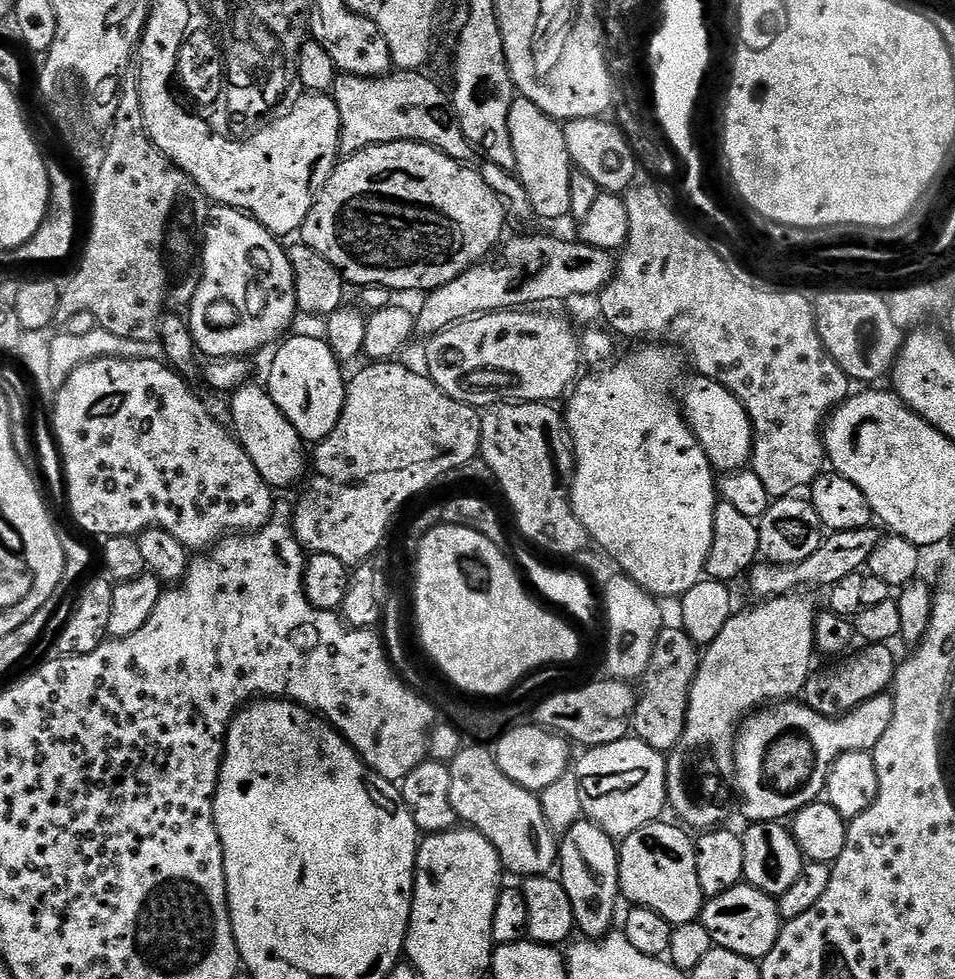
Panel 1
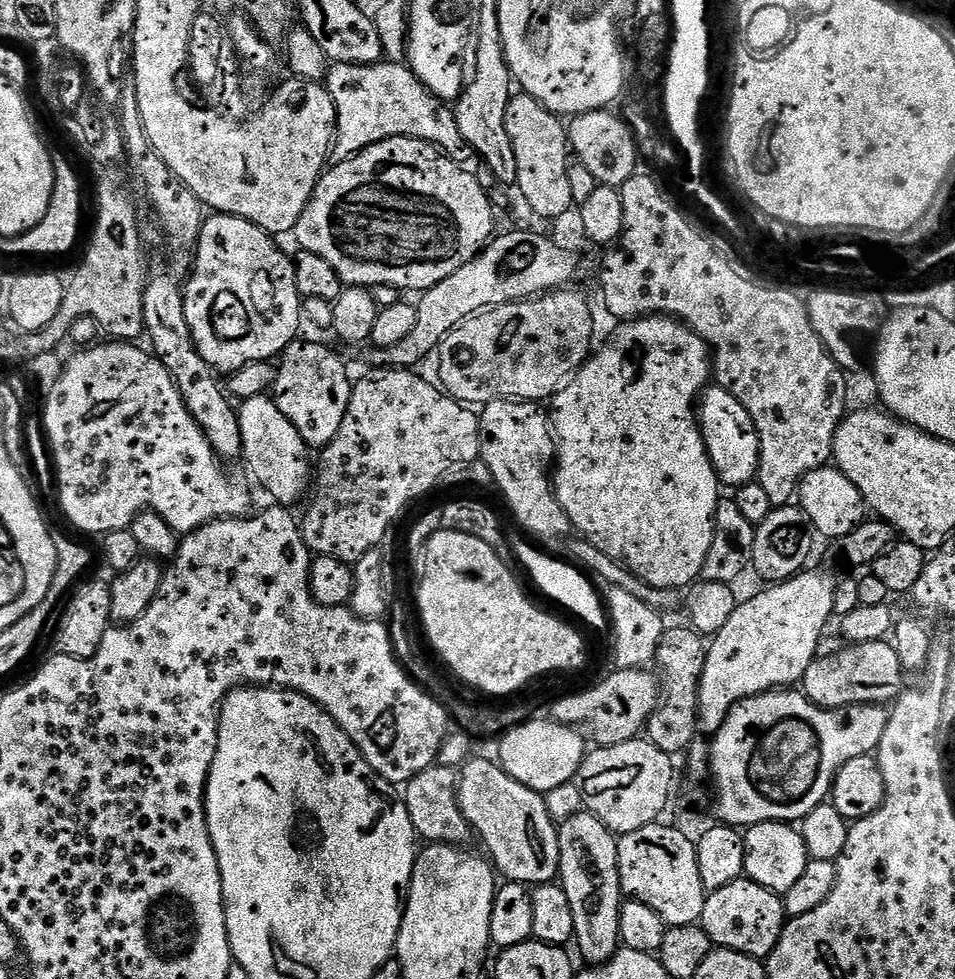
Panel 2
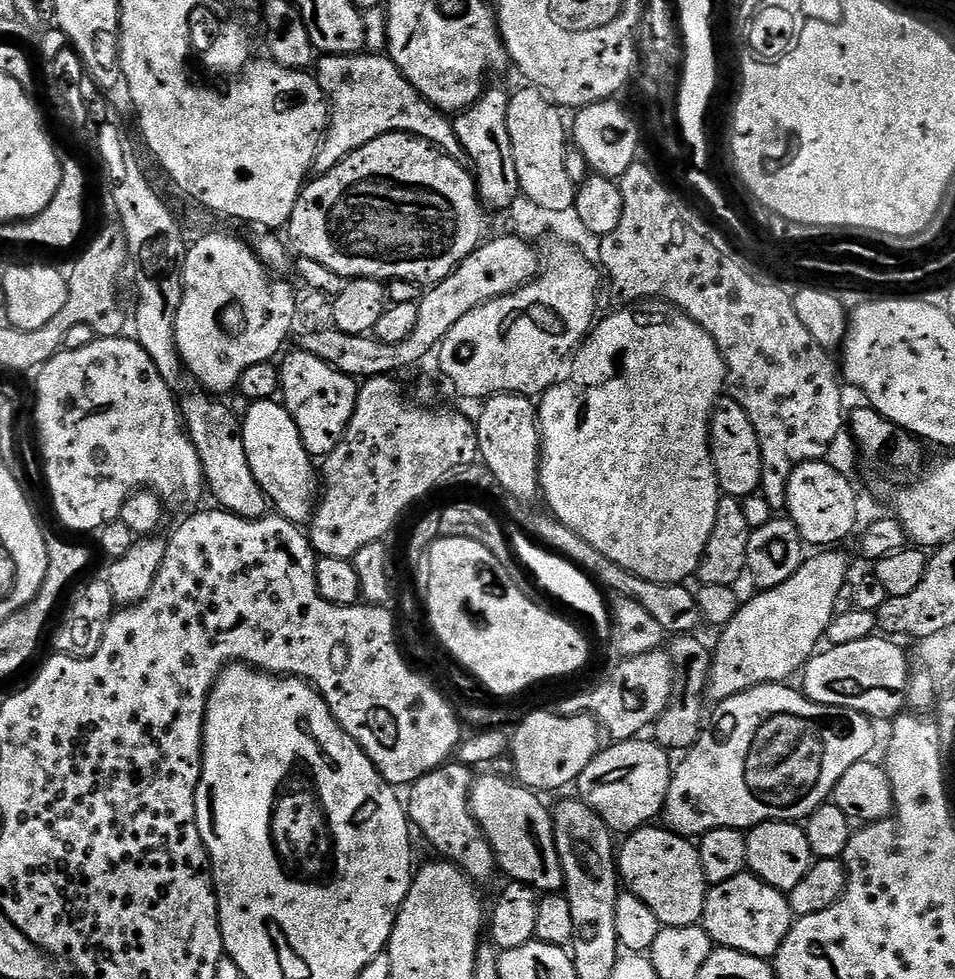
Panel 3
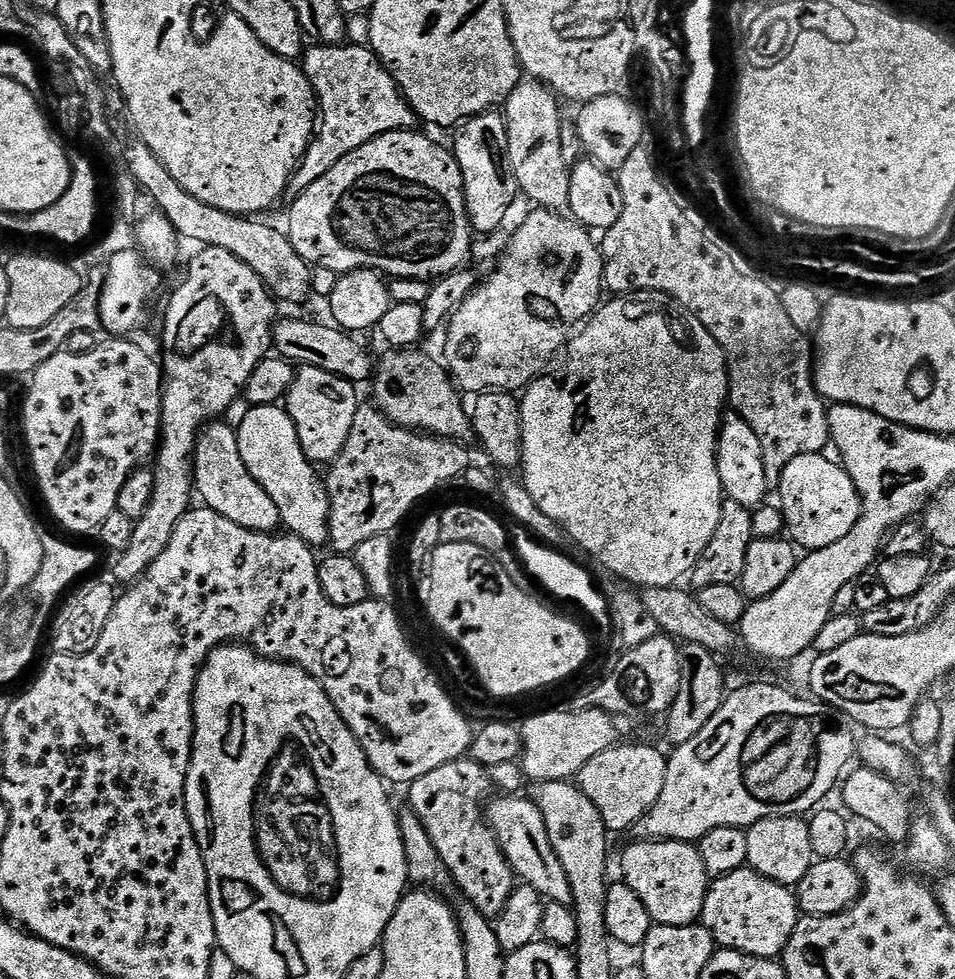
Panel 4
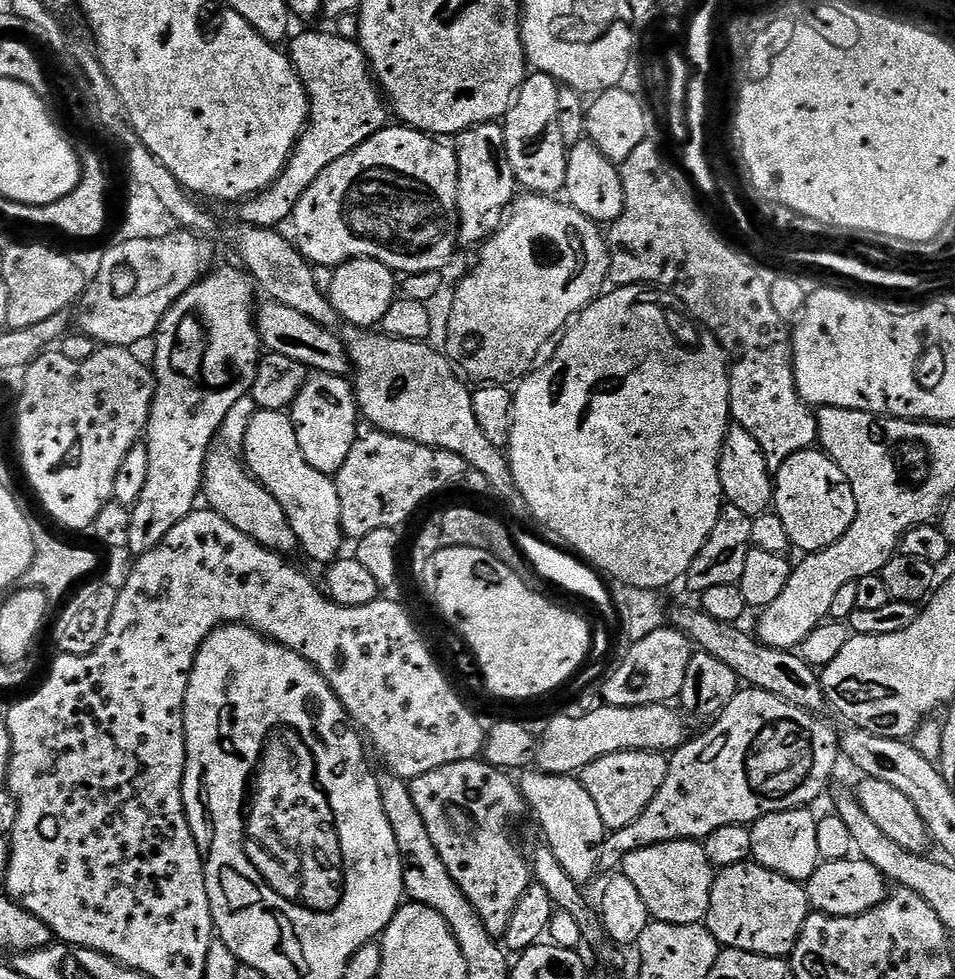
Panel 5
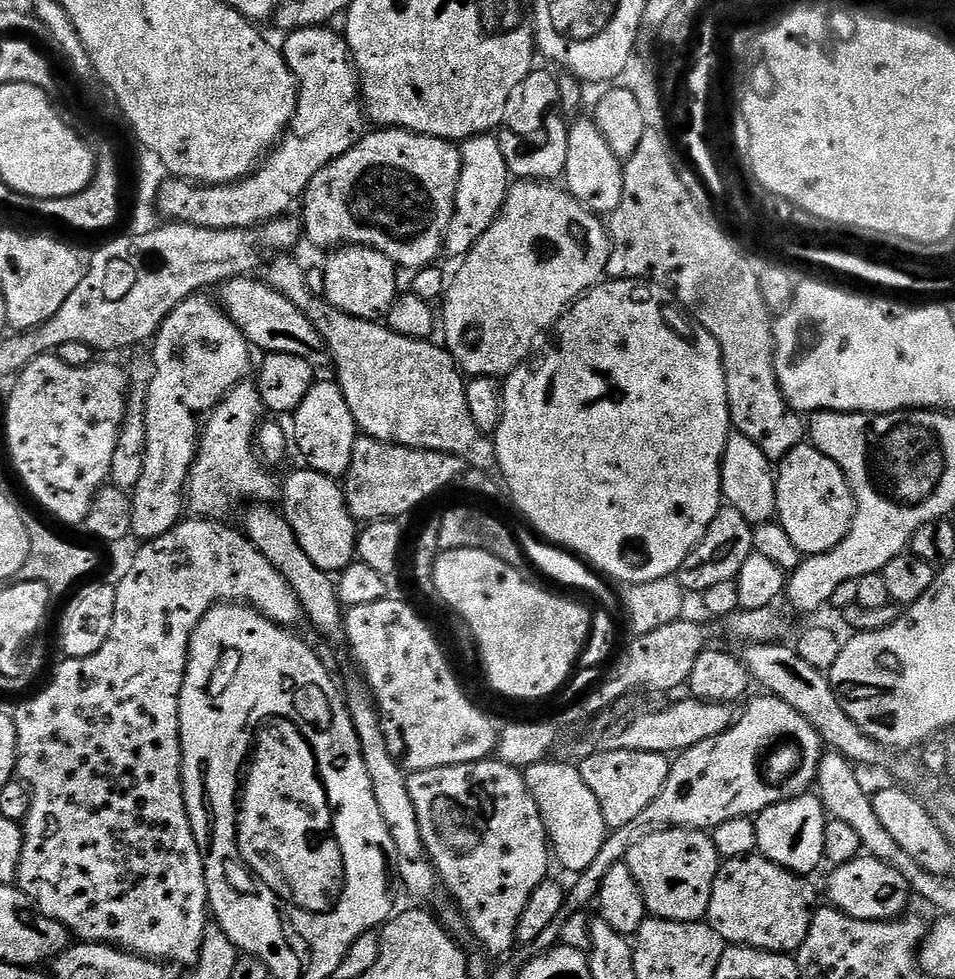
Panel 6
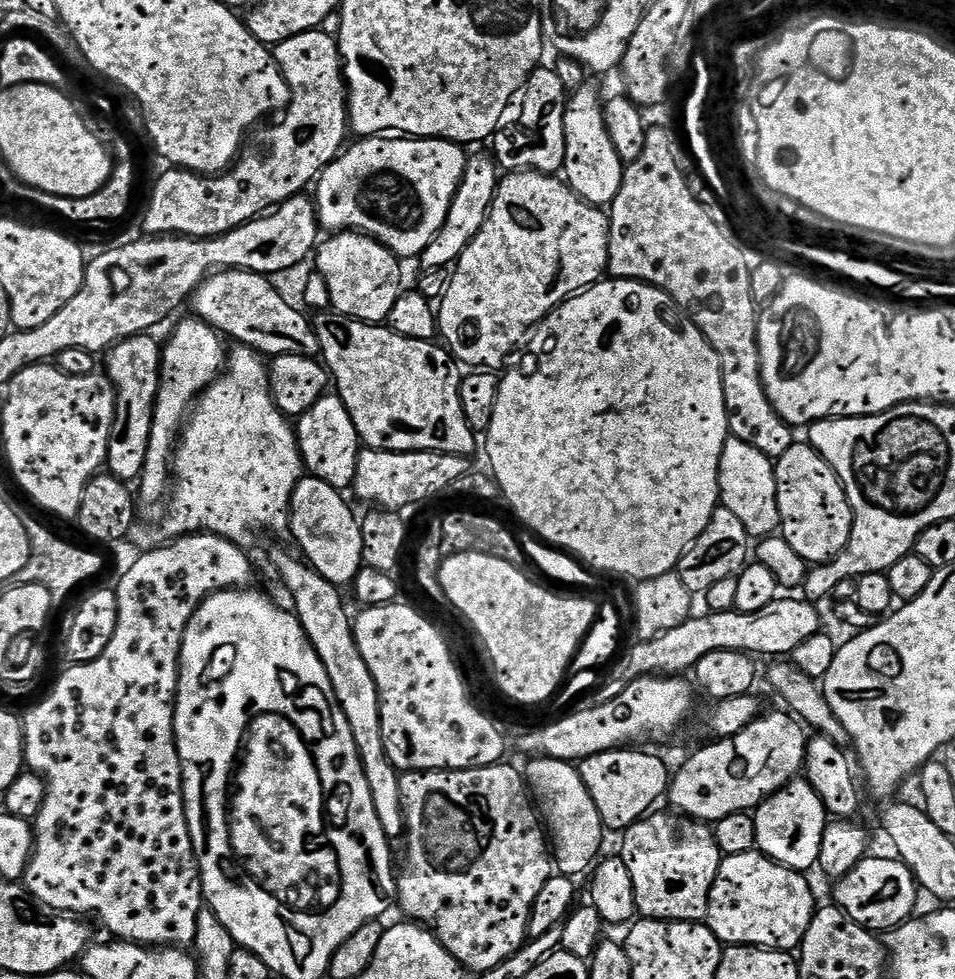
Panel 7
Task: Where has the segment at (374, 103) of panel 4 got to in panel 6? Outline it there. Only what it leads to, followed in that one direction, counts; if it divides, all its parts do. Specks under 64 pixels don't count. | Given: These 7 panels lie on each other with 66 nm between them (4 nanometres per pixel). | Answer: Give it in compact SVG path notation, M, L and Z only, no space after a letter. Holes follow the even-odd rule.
M327 26L318 28L299 28L297 32L289 32L283 37L282 51L284 54L284 61L290 66L290 70L296 76L296 87L298 95L296 97L296 113L292 119L291 124L288 125L288 131L280 137L275 148L263 157L262 163L253 171L251 176L246 176L242 180L236 181L235 184L202 184L193 182L183 178L168 178L161 183L158 193L158 211L161 217L167 218L172 222L179 222L181 224L193 224L199 228L255 228L262 224L267 224L269 220L278 220L281 216L291 213L292 203L299 201L303 197L304 192L310 186L310 182L314 178L314 174L318 174L330 162L334 162L342 154L346 154L351 150L363 136L366 135L366 113L364 110L364 102L360 90L360 77L356 71L356 65L352 62L352 57L348 50L347 39L341 33L332 31Z

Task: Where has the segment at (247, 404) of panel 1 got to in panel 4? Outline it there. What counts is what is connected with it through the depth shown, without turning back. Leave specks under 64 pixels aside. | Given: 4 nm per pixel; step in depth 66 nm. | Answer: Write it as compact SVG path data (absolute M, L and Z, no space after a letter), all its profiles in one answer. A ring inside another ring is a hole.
M274 404L249 407L246 418L242 418L236 428L236 437L238 454L242 454L246 470L254 474L254 482L258 482L258 486L270 494L274 506L278 506L281 525L291 535L306 542L309 548L320 550L320 547L325 547L330 518L328 489L321 473L319 476L312 461L306 458L288 411Z

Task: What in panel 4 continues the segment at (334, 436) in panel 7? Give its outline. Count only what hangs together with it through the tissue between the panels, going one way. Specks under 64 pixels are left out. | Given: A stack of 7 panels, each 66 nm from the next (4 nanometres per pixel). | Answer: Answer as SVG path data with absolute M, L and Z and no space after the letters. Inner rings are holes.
M309 364L296 368L296 377L286 397L286 410L298 430L298 442L313 465L331 465L338 458L338 454L342 454L342 446L346 446L346 438L350 438L350 426L354 426L354 414L362 406L362 400L356 397L356 392L357 385L338 374L330 374L330 370L318 370L318 366Z

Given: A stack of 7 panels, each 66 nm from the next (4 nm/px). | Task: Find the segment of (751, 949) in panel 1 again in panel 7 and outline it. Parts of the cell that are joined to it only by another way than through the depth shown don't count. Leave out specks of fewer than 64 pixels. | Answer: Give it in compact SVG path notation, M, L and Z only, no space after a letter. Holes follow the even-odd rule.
M759 850L724 856L718 866L718 874L714 878L714 886L710 890L708 899L706 917L708 928L724 946L771 948L778 952L792 952L799 949L812 921L812 915L818 907L816 896L808 885L808 878L805 873L795 872L792 868L782 866Z

